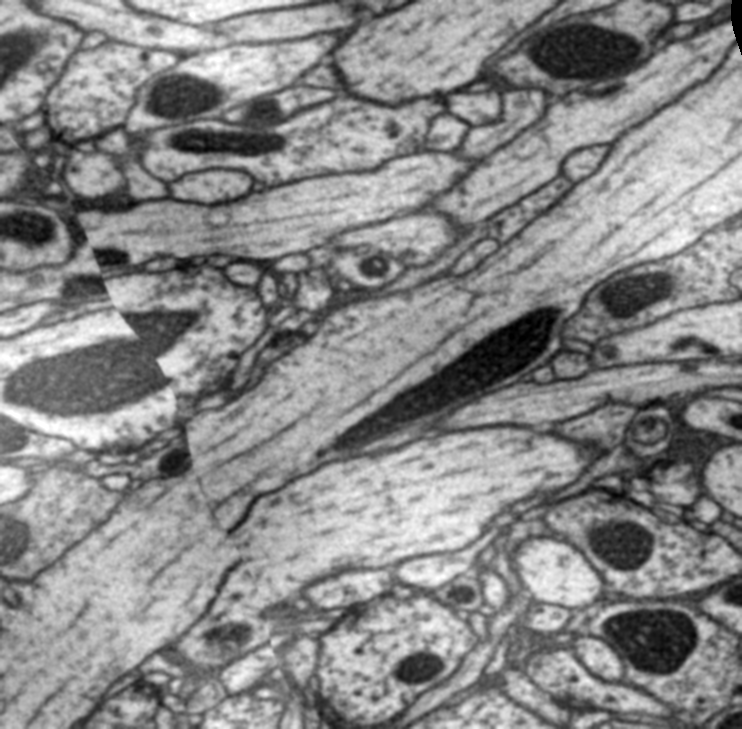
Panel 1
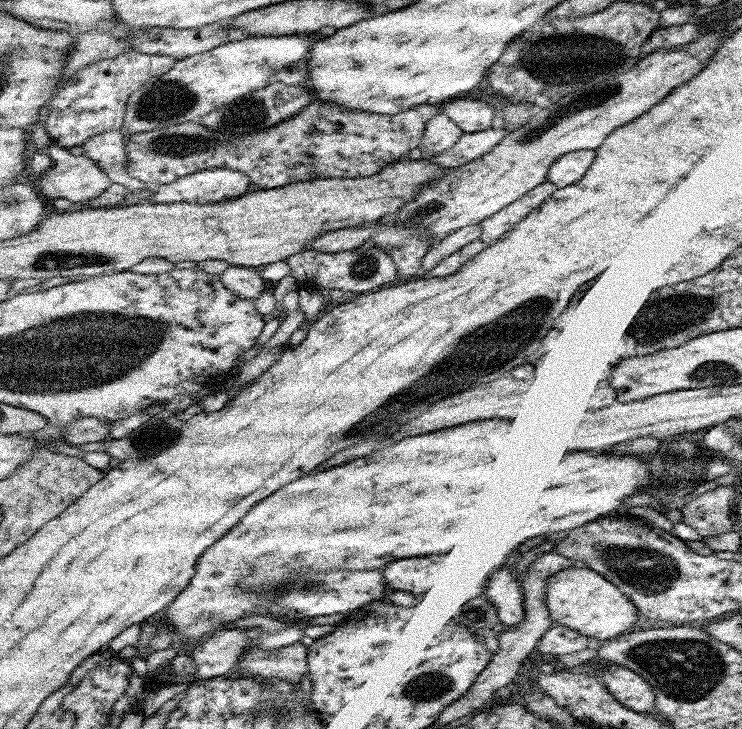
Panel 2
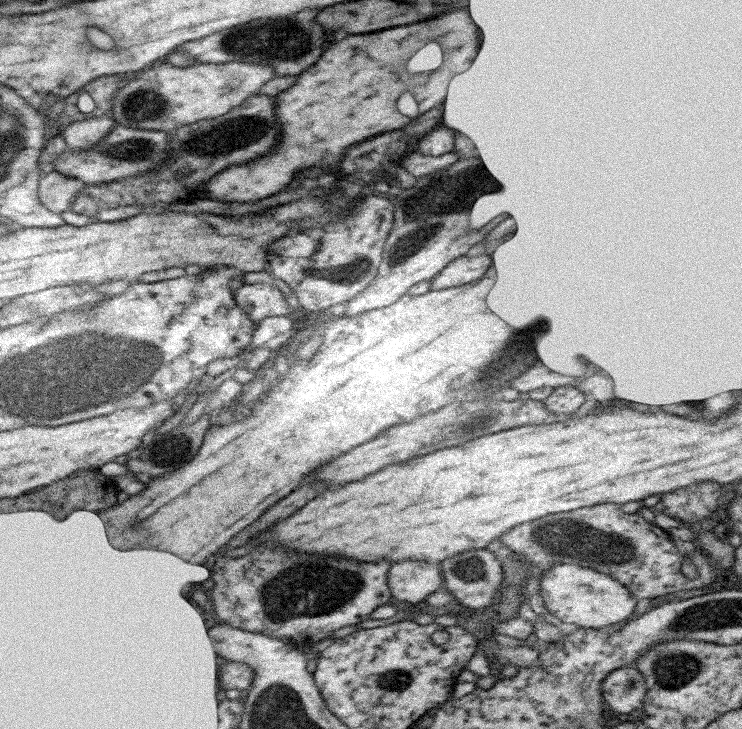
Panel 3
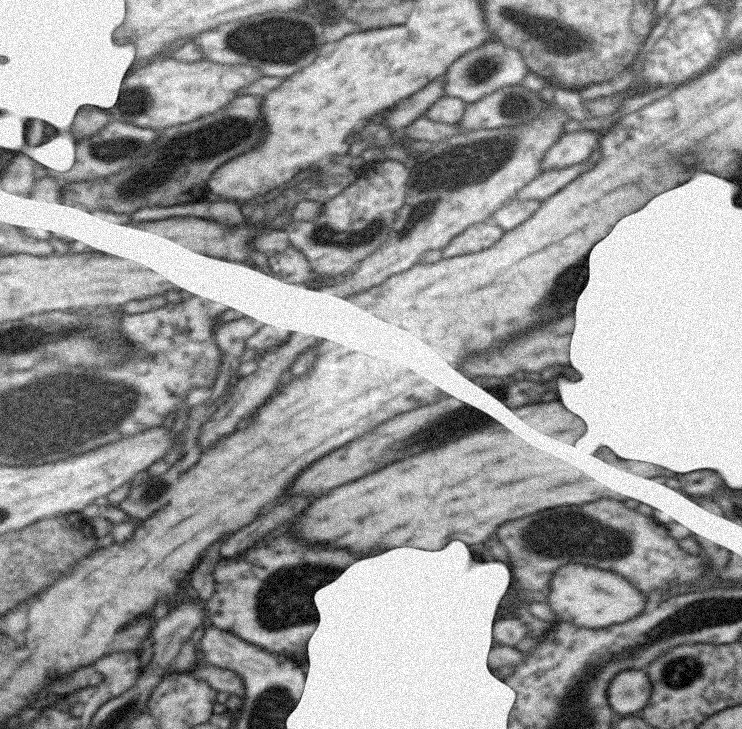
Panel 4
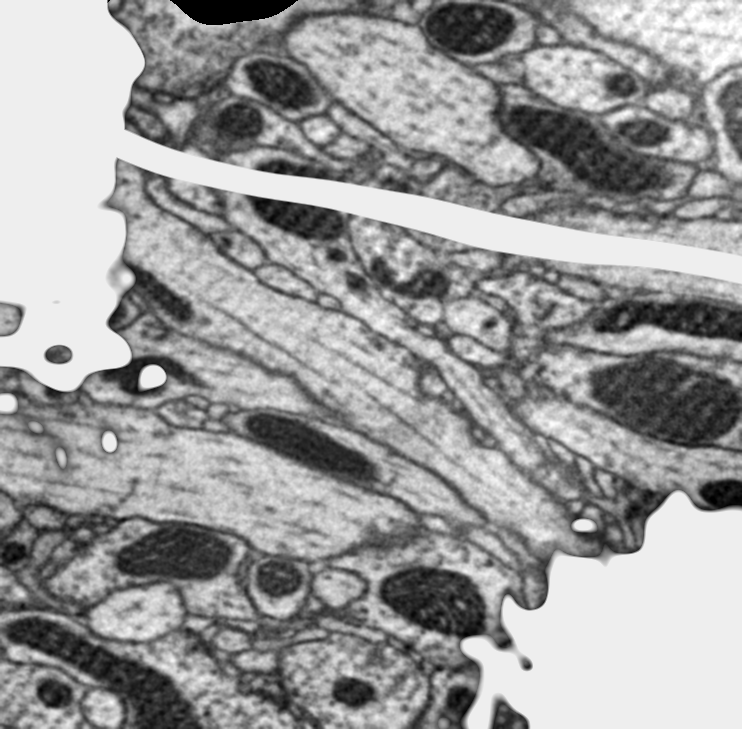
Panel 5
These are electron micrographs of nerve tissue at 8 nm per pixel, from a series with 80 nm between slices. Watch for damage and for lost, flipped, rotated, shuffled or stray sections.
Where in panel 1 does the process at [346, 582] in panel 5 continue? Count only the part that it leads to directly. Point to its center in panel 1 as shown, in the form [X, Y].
[430, 573]

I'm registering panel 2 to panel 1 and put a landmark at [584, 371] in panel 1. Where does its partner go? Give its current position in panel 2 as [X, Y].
[613, 399]

